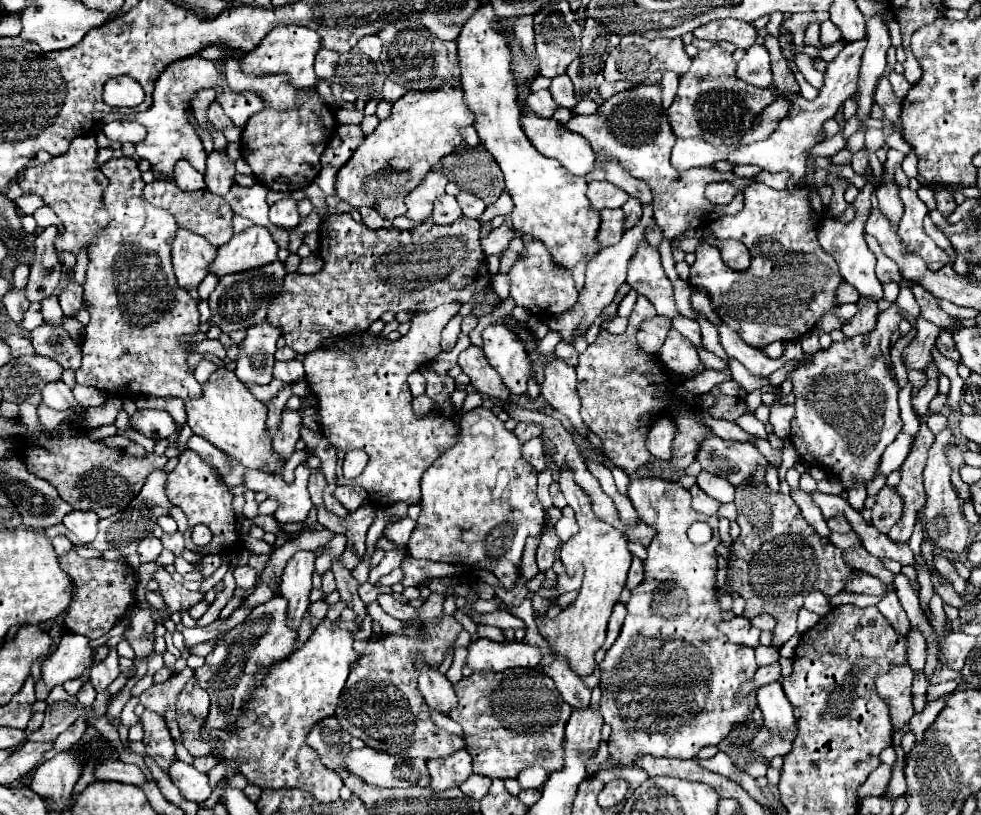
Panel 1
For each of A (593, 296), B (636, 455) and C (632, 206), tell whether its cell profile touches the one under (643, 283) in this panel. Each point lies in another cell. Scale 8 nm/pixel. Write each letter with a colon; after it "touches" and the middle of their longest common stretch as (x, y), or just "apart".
A: touches (631, 258)
B: touches (649, 301)
C: apart

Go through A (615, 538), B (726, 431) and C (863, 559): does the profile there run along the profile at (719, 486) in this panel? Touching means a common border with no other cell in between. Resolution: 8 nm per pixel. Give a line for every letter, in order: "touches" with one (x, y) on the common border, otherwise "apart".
A: apart
B: apart
C: apart

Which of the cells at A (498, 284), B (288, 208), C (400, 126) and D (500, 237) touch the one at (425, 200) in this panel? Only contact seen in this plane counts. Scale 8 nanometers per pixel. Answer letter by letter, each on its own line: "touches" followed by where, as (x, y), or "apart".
A: apart
B: apart
C: touches (412, 190)
D: apart

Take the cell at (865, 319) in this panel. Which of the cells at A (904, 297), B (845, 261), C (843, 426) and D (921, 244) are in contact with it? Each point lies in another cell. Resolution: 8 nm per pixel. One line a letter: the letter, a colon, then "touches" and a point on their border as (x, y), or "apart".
A: apart
B: touches (870, 297)
C: touches (866, 333)
D: apart

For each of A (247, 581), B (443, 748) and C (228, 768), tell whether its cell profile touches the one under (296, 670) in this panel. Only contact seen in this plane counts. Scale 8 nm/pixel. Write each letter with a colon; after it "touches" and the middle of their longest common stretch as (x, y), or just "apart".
A: apart
B: touches (348, 675)
C: touches (234, 759)

